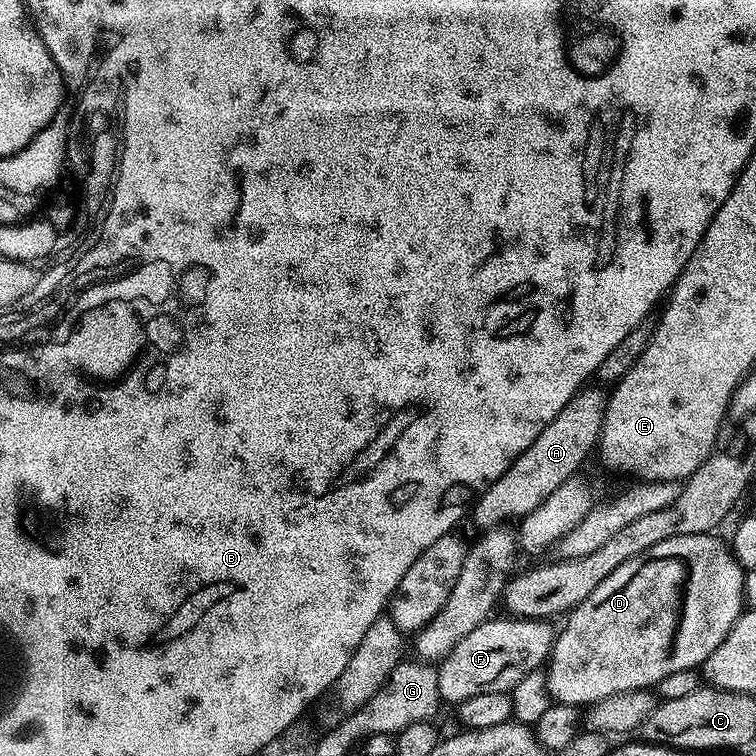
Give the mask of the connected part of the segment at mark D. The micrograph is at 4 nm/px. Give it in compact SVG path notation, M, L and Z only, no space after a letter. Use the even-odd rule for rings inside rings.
M703 532L702 534L666 538L666 542L654 542L654 546L642 550L642 554L634 554L634 558L630 558L630 562L622 562L622 566L618 566L618 570L606 574L606 578L602 578L602 582L598 582L598 586L594 586L594 594L590 594L578 607L567 613L565 620L568 621L565 622L561 632L559 629L552 645L551 657L546 664L546 671L549 675L548 695L555 703L591 706L610 694L629 692L635 688L648 690L653 686L658 686L662 682L662 678L666 678L666 674L675 674L676 671L687 668L699 669L708 656L714 654L716 647L726 638L726 634L730 634L734 622L746 608L744 602L745 569L741 568L731 547L725 541L723 544L718 537L719 535Z

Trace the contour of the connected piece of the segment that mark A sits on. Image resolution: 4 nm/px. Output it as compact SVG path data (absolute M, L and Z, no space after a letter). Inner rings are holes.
M585 386L576 392L574 398L570 398L570 402L558 410L558 418L554 418L554 422L550 422L550 426L546 426L538 438L534 438L527 450L509 466L506 474L502 474L498 482L491 484L482 493L470 512L471 519L476 519L480 530L495 528L514 516L522 518L530 514L542 506L542 502L546 502L546 498L550 498L550 494L554 494L554 490L558 490L566 478L577 475L583 469L580 467L584 459L591 452L593 455L599 445L609 397L607 391L592 387Z

